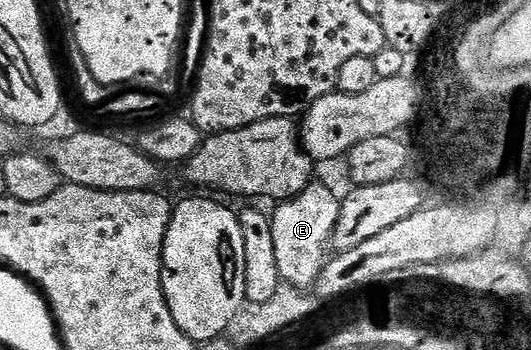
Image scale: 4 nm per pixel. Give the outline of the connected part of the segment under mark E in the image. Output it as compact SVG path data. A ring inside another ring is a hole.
M313 181L301 194L282 200L271 215L273 245L277 249L277 269L284 284L314 288L318 275L329 259L328 247L337 225L341 199L323 183Z

